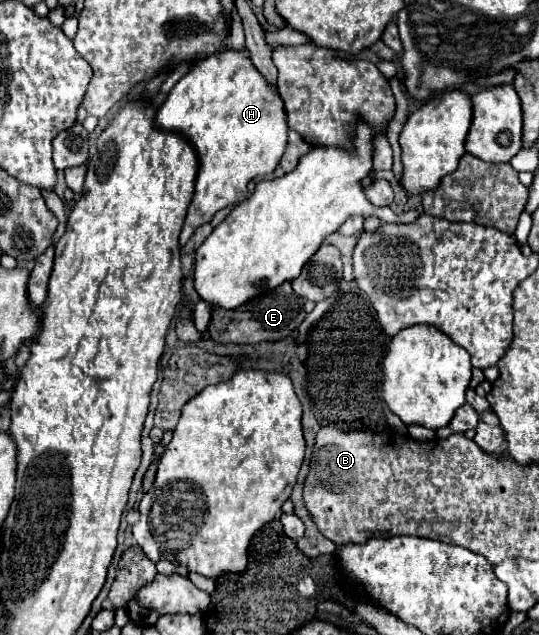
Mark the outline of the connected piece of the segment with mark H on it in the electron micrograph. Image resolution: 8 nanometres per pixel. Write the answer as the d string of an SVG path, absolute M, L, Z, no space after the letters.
M224 50L192 66L170 90L154 122L158 130L186 138L198 156L194 198L180 234L182 246L192 232L208 224L218 210L246 200L248 182L260 174L274 172L288 140L284 102L276 90L270 90L270 86L262 82L262 74L258 74L250 58L246 58L246 50Z

